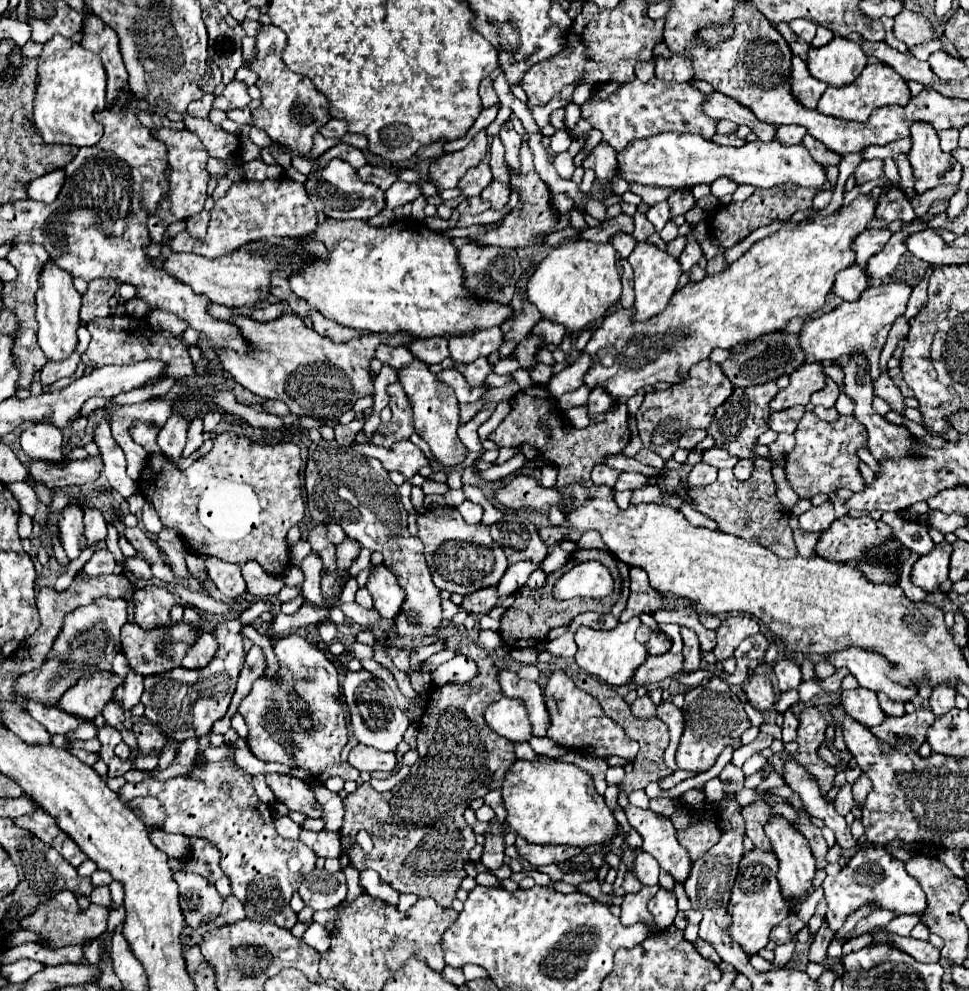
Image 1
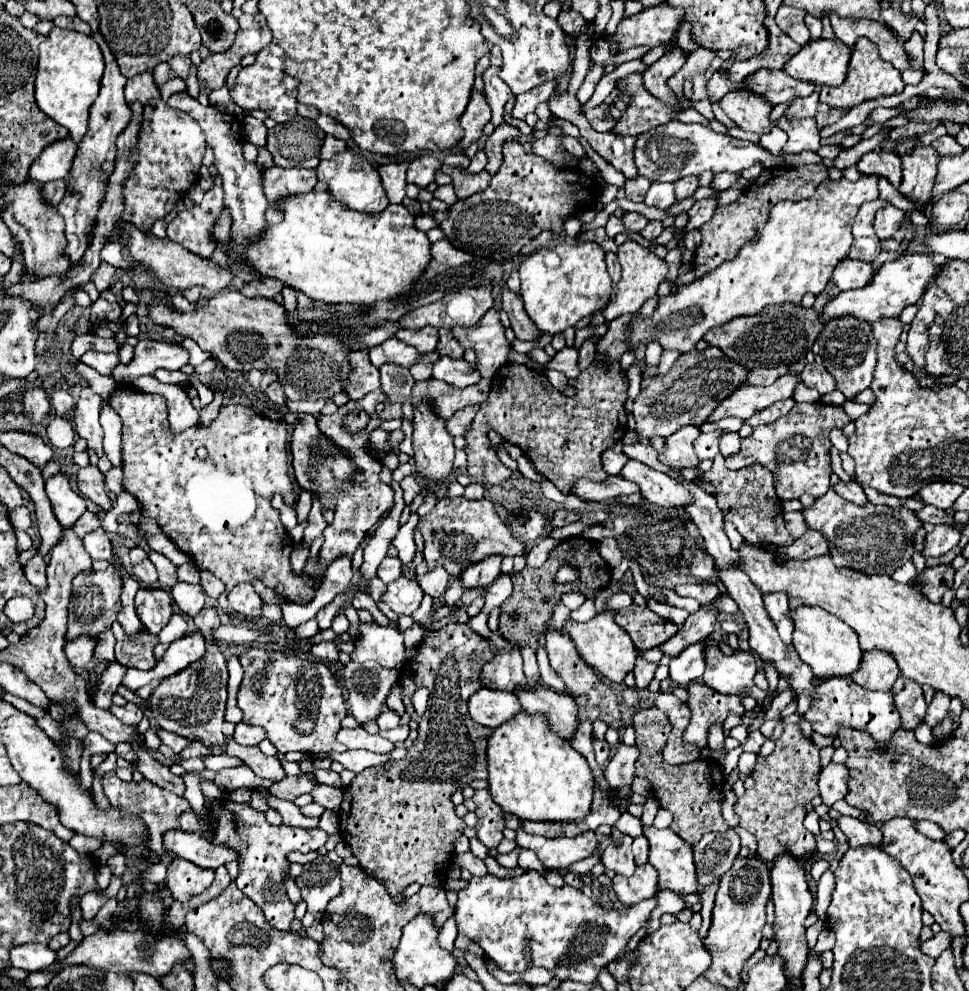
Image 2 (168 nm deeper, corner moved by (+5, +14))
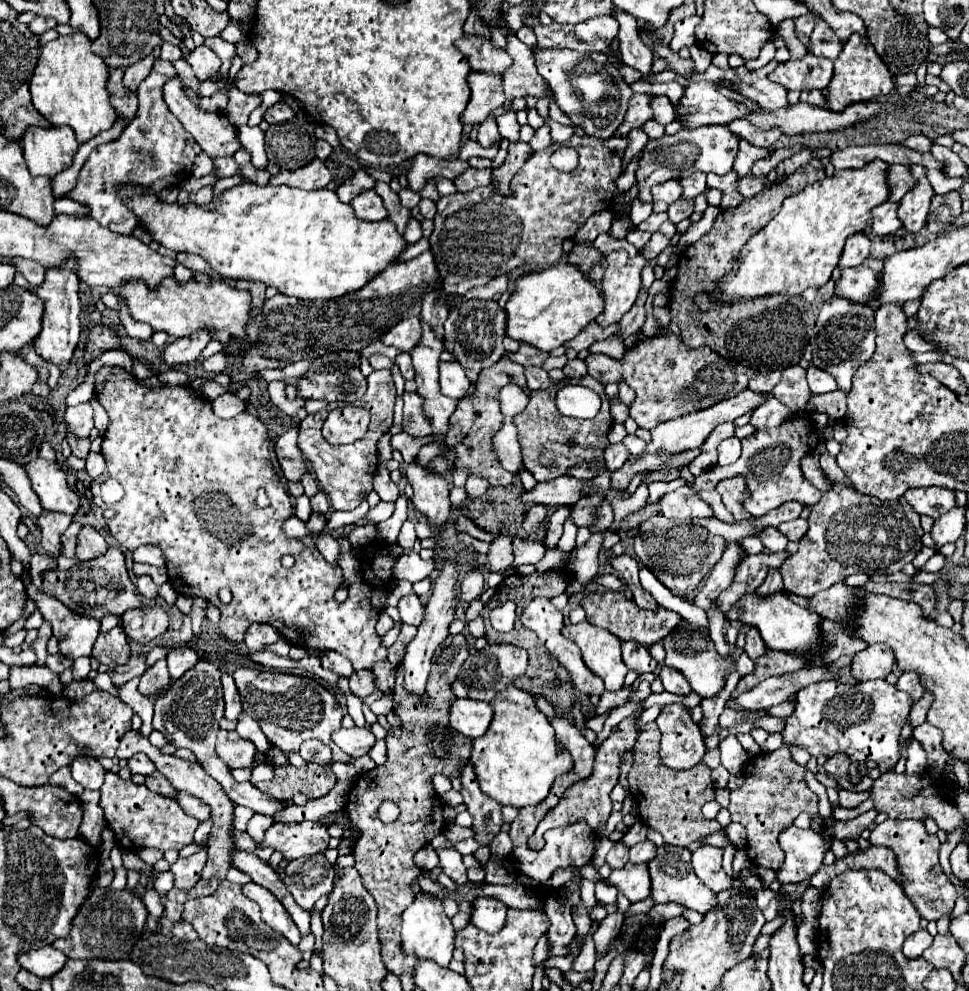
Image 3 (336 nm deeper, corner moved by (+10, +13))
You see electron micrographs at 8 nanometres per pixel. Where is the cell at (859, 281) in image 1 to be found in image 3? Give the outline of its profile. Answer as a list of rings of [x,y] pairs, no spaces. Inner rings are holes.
[[[868,266],[846,268],[836,280],[836,296],[850,302],[866,304],[870,298],[874,298],[874,294],[878,294],[878,282],[880,272]]]

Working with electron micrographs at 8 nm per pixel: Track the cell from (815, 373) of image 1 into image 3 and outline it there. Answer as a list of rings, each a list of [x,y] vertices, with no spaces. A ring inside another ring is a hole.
[[[744,390],[742,394],[738,396],[732,396],[732,398],[726,398],[726,400],[720,400],[716,402],[714,406],[706,408],[706,410],[700,410],[700,412],[692,412],[692,414],[686,414],[682,418],[674,418],[674,420],[668,420],[668,422],[662,422],[658,424],[654,430],[652,430],[652,440],[650,444],[646,446],[644,454],[660,454],[660,452],[672,452],[672,454],[678,454],[682,450],[692,450],[692,448],[698,448],[706,436],[722,422],[734,422],[738,416],[746,414],[746,412],[752,412],[756,410],[764,400],[770,400],[772,394],[756,394],[752,390]]]

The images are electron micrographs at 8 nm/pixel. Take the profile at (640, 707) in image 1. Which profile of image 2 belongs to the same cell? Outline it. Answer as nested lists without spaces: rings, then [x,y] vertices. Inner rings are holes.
[[[637,657],[637,663],[635,663],[635,669],[633,669],[633,675],[635,675],[635,681],[637,681],[637,689],[643,691],[649,681],[653,679],[653,673],[659,665],[657,663],[651,663],[651,661],[645,661],[643,657]]]

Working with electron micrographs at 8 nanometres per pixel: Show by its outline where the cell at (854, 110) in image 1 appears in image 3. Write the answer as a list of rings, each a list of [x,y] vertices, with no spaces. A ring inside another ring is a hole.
[[[852,34],[834,62],[834,78],[826,88],[826,108],[842,112],[846,106],[854,102],[868,102],[878,96],[886,96],[892,90],[894,90],[892,74],[888,72],[888,66],[882,62],[882,58],[878,58],[874,46],[862,40],[858,34]]]

